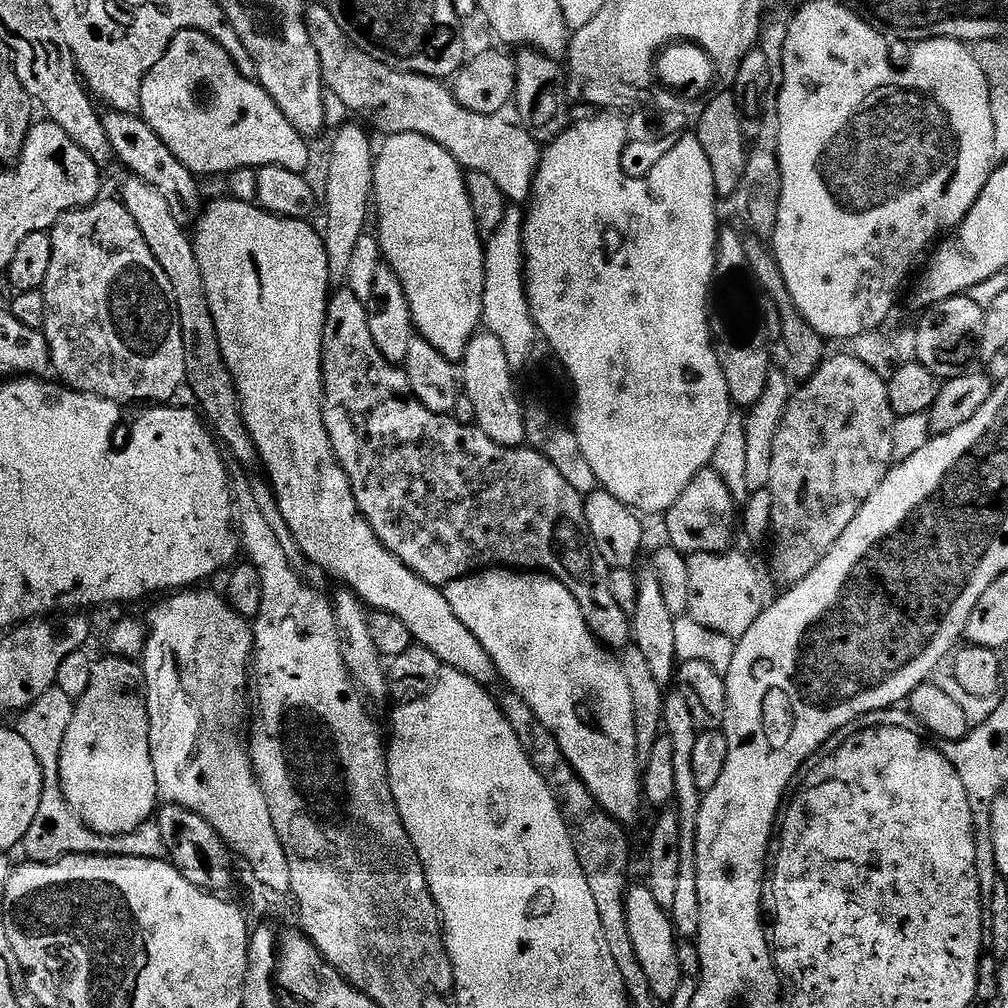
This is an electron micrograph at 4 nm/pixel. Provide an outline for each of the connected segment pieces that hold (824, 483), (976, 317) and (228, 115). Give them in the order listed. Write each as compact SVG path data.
M851 354L829 355L823 366L793 391L774 440L774 462L770 462L770 482L767 486L773 494L770 531L772 576L778 583L791 586L802 582L802 578L806 578L806 574L810 574L810 570L826 558L834 542L842 538L842 530L854 522L866 498L882 486L886 474L894 467L891 430L896 419L890 406L885 377Z
M961 294L951 296L946 302L935 304L933 308L927 309L920 320L920 329L914 332L914 356L919 363L926 366L926 370L933 372L944 380L953 380L964 375L973 367L972 364L980 352L980 340L984 336L984 313L985 309L978 306L978 302L972 300L971 295Z
M191 28L172 39L166 54L158 58L154 70L150 70L142 82L139 115L152 127L154 134L170 146L174 158L200 178L216 176L219 172L237 172L240 168L259 170L272 164L301 174L309 171L308 163L312 160L309 141L290 126L286 114L278 110L268 91L253 77L244 76L225 48L205 32L195 32Z

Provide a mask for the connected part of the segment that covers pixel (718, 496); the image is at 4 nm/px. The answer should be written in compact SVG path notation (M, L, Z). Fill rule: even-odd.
M709 466L682 490L678 502L668 509L664 520L669 527L668 543L679 552L694 555L727 553L733 547L736 530L738 534L738 501L727 489L721 474Z

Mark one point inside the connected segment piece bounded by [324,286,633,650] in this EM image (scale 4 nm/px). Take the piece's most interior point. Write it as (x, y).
(448, 501)

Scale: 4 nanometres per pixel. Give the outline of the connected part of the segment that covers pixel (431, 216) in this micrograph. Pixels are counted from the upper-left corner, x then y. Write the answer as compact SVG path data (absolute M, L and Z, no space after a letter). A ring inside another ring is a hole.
M417 132L394 134L385 141L375 153L374 170L380 251L406 290L419 339L430 342L446 359L463 361L484 315L485 245L466 190L465 169L442 146Z

